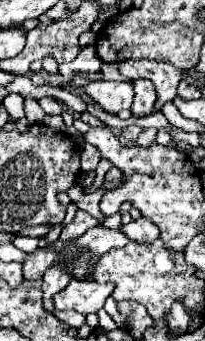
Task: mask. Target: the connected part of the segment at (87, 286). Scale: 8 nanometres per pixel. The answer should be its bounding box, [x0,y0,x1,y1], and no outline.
[54,279,114,315]

